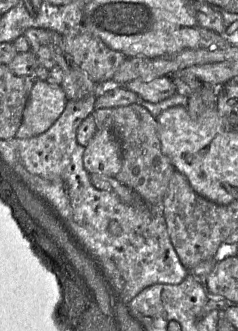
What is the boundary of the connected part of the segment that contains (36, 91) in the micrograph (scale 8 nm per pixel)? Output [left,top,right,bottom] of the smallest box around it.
[16,81,67,138]

